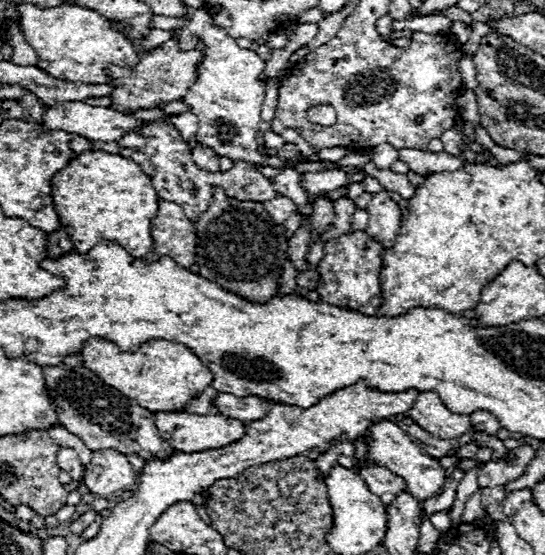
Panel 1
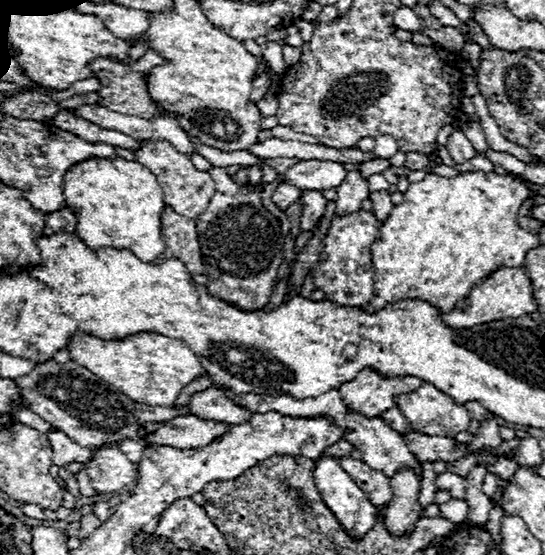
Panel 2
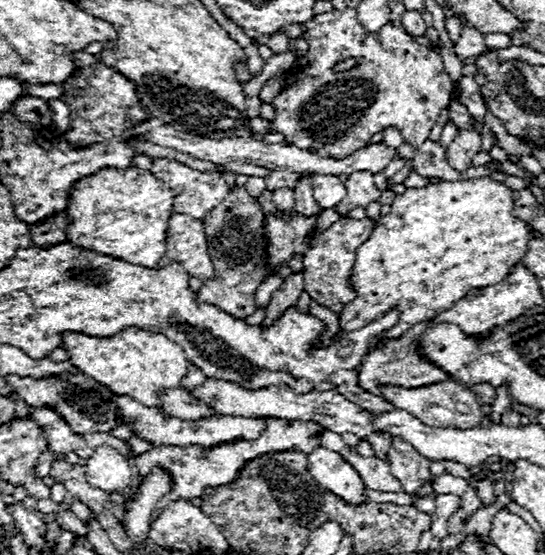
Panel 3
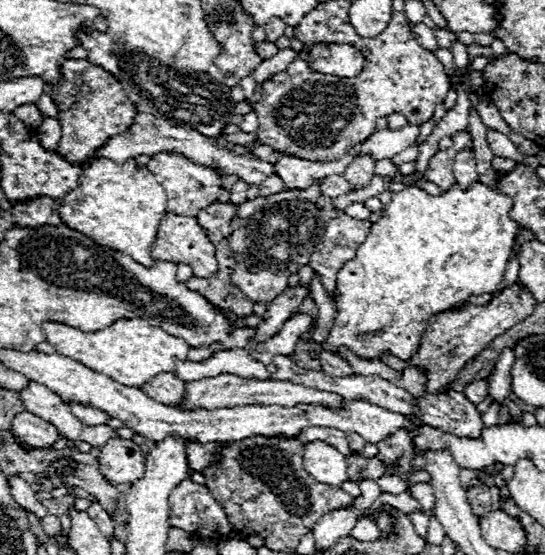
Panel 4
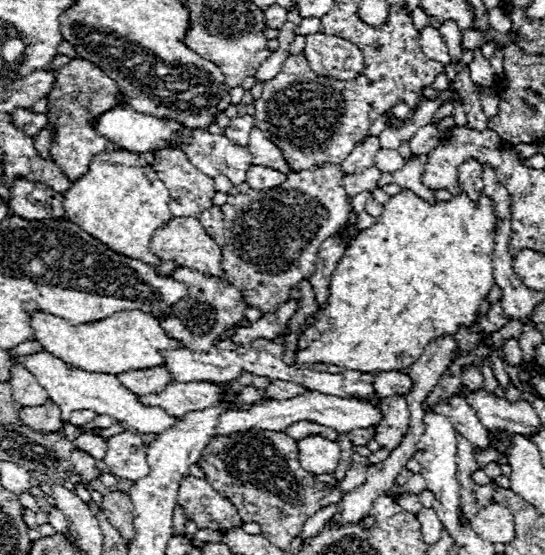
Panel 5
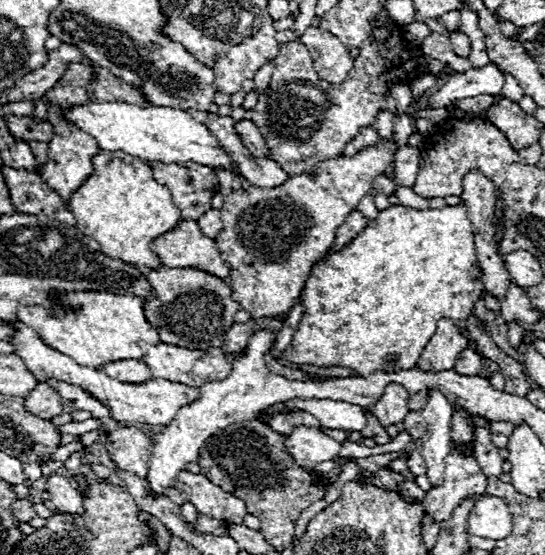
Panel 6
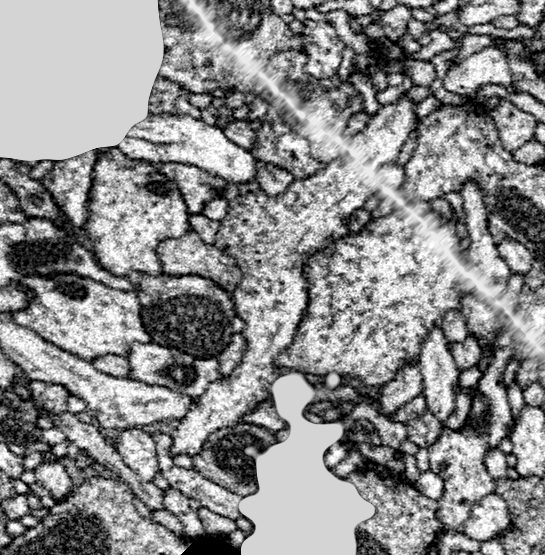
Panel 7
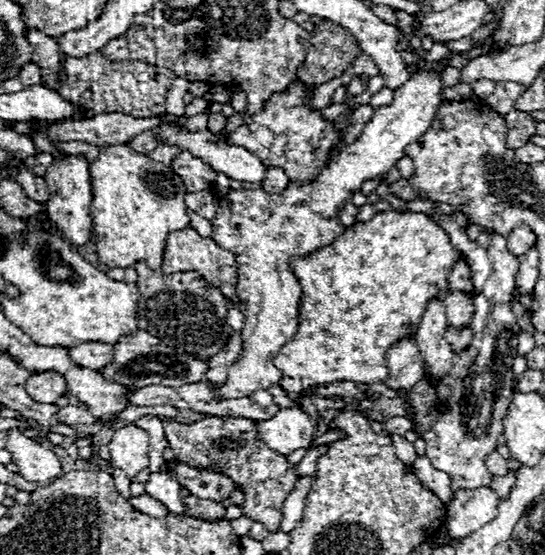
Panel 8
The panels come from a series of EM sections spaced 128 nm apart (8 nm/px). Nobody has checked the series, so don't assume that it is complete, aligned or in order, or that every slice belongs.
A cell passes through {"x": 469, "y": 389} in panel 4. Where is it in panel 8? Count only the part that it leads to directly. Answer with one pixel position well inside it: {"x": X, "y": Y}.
{"x": 461, "y": 338}

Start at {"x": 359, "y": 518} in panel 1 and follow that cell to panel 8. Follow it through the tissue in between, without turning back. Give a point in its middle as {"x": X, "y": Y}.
{"x": 289, "y": 431}

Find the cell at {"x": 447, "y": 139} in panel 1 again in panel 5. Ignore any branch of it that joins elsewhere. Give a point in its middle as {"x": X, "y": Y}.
{"x": 471, "y": 175}

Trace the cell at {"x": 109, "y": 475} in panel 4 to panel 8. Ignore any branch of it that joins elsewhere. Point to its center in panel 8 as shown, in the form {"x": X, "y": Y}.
{"x": 130, "y": 444}

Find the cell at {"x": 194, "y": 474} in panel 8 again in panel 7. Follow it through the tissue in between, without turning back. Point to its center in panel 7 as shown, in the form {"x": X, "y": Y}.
{"x": 213, "y": 497}

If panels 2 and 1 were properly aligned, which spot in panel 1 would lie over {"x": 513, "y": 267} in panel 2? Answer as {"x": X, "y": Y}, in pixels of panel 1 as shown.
{"x": 521, "y": 270}

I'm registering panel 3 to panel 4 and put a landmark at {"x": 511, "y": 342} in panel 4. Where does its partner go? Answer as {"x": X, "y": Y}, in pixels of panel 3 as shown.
{"x": 516, "y": 333}

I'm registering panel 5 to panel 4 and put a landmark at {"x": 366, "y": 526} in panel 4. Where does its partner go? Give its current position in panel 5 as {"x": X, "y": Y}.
{"x": 366, "y": 526}

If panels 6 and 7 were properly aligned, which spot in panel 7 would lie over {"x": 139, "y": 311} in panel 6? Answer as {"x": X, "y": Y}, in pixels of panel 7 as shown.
{"x": 143, "y": 316}

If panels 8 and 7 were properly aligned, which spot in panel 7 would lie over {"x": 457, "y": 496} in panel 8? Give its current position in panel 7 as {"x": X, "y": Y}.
{"x": 463, "y": 501}

